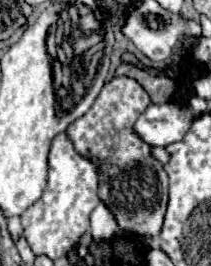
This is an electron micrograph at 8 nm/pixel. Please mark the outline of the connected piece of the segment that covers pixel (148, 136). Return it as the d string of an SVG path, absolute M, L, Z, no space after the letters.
M163 103L149 105L147 111L137 119L135 131L151 147L165 147L181 141L189 133L191 123L193 117L185 107L179 107L175 103Z

